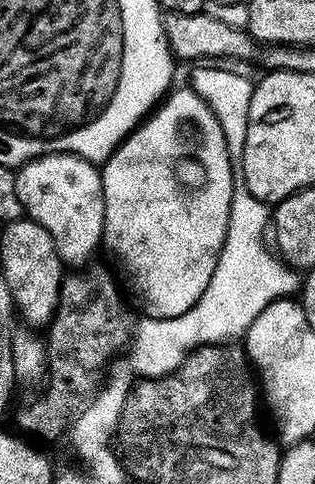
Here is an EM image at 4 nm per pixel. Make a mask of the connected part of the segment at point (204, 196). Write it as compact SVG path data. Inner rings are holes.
M163 106L157 107L154 112L155 116L156 128L160 133L157 134L156 141L153 144L147 144L140 130L134 130L116 147L116 151L107 160L103 161L102 175L100 177L104 187L104 239L102 244L105 249L108 247L112 251L113 258L124 267L124 272L128 275L128 280L132 283L133 290L144 299L143 315L153 320L165 320L166 318L178 318L182 314L186 314L186 310L190 310L190 306L194 306L194 302L198 302L198 298L202 298L206 286L210 286L210 278L214 274L214 266L218 266L218 258L228 229L230 202L234 191L234 183L232 184L234 162L233 160L231 162L228 158L229 145L222 134L220 123L216 121L216 115L207 106L200 106L200 109L196 112L196 140L200 144L180 144L178 133L172 132L169 136L164 133L167 128L172 128L176 124L176 112L174 109L163 108Z

